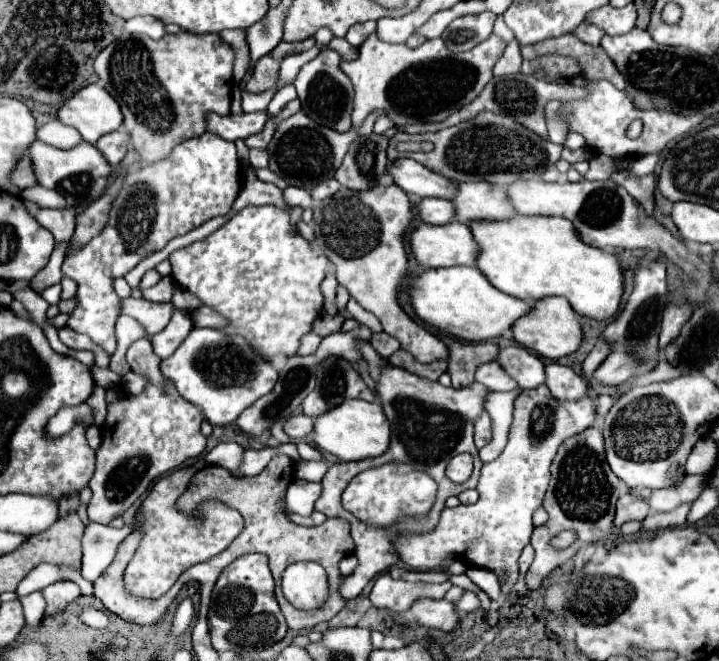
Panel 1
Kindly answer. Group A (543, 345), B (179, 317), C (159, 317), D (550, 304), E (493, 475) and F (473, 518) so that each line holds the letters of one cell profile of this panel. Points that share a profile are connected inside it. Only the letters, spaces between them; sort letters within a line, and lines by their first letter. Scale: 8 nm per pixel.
A D
B
C
E F

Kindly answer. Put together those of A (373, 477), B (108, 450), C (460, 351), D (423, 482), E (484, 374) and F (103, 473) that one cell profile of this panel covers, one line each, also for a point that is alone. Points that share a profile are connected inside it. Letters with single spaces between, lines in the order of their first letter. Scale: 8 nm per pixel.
A D
B F
C
E

